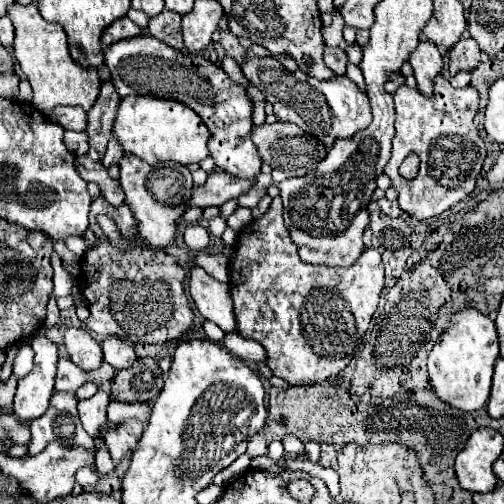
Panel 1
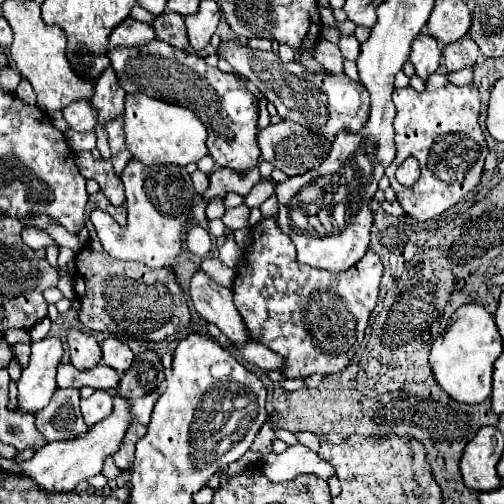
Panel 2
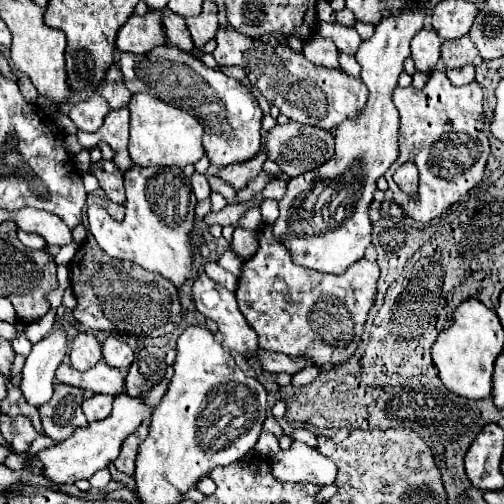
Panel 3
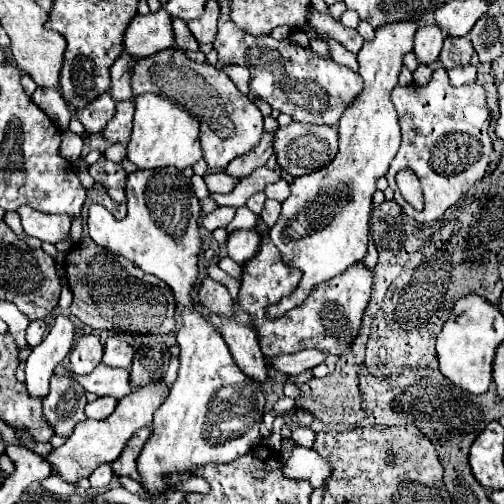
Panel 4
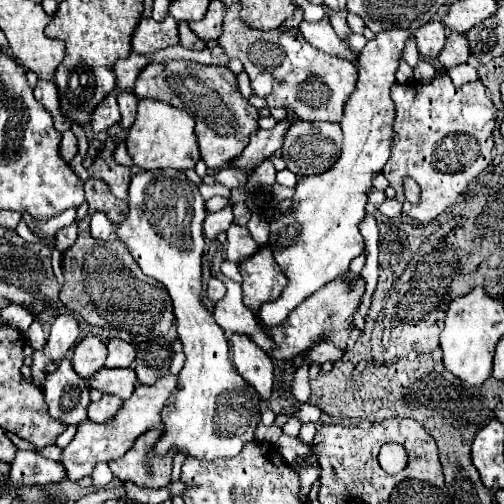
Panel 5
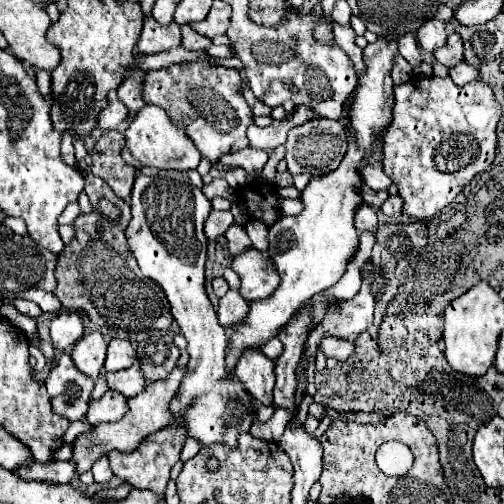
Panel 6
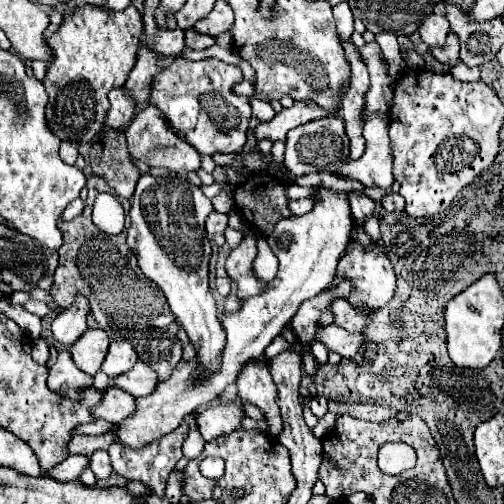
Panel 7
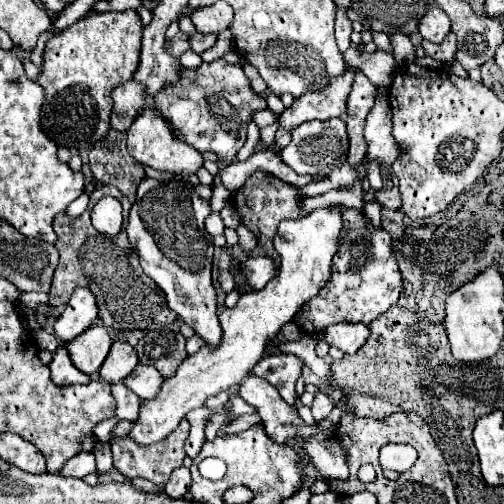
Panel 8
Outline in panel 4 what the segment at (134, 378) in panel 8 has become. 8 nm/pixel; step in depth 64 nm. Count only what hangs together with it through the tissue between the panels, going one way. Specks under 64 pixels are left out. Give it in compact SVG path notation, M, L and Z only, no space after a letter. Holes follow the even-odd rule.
M64 364L56 366L56 376L70 376L76 380L84 390L94 392L96 396L112 396L122 398L130 392L128 384L128 370L122 368L108 368L106 364L98 364L90 374L78 376L76 372L68 370Z

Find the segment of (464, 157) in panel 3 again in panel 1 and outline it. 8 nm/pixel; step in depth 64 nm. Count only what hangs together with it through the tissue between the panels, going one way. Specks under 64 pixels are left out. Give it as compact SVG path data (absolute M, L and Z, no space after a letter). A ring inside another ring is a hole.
M438 76L434 100L426 100L416 88L408 86L400 86L392 96L396 106L396 136L384 174L392 180L396 192L400 192L398 204L406 214L416 220L448 218L448 208L462 202L474 190L476 176L480 176L486 158L484 140L474 126L478 92L472 86L462 90L452 88L444 76ZM408 152L420 154L420 170L412 180L400 176L400 164Z

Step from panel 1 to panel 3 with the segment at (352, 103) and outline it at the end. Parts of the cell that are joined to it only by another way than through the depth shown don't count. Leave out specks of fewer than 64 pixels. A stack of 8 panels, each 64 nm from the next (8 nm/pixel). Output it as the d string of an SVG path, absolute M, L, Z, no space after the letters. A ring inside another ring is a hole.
M232 28L218 30L216 42L218 46L212 52L216 62L220 66L244 68L250 84L258 88L264 98L280 110L280 114L288 116L294 122L332 132L344 120L356 120L368 102L368 88L360 78L352 78L342 70L314 66L302 54L296 54L290 48L272 48L270 44L264 46L258 40L248 38Z

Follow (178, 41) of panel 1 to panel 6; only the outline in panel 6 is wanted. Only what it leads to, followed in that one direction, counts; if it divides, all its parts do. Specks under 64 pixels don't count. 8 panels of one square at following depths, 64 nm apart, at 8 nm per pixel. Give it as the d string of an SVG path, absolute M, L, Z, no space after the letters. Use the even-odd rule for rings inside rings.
M184 24L184 26L180 26L180 28L182 28L182 46L184 46L186 50L206 50L206 48L212 44L212 40L200 36L200 34L194 32L188 24Z

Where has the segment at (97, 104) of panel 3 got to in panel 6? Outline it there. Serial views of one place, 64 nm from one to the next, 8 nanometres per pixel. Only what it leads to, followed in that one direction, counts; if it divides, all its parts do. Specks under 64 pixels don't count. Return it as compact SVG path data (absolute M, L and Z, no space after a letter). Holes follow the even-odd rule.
M112 90L110 94L110 100L108 100L108 106L98 114L98 122L96 122L96 128L98 130L108 130L108 128L116 128L122 120L126 120L126 112L124 112L124 104L120 104L118 96L116 96L116 90Z

